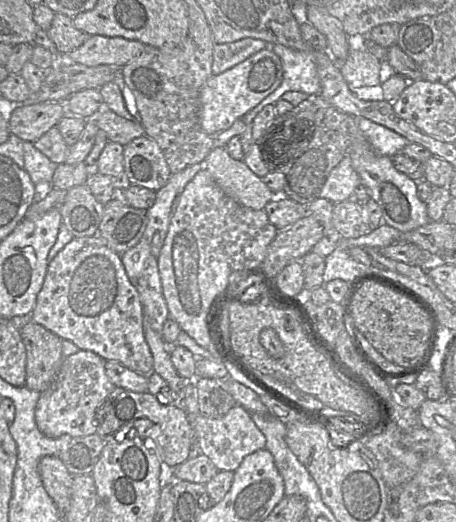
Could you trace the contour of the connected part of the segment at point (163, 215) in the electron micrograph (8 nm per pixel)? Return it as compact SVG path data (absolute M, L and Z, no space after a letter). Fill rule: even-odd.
M203 162L171 174L167 183L156 192L153 206L147 210L148 224L141 238L145 238L151 253L157 258L164 244L169 224L186 185L203 169Z

